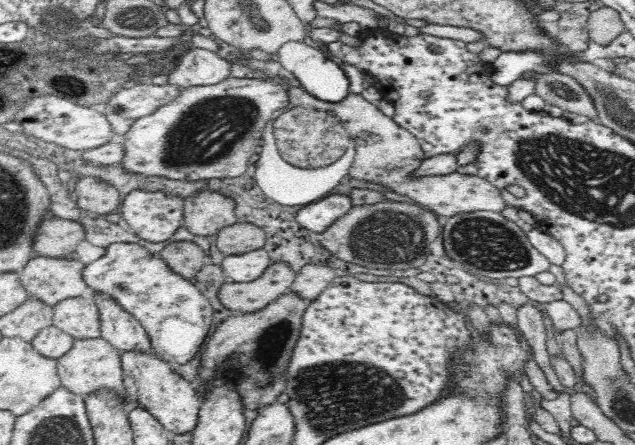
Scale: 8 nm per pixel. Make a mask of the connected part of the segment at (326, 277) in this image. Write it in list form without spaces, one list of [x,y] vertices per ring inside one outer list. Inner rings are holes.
[[[309,263],[299,269],[290,290],[307,302],[311,302],[315,297],[321,295],[335,276],[336,273],[330,267]]]

